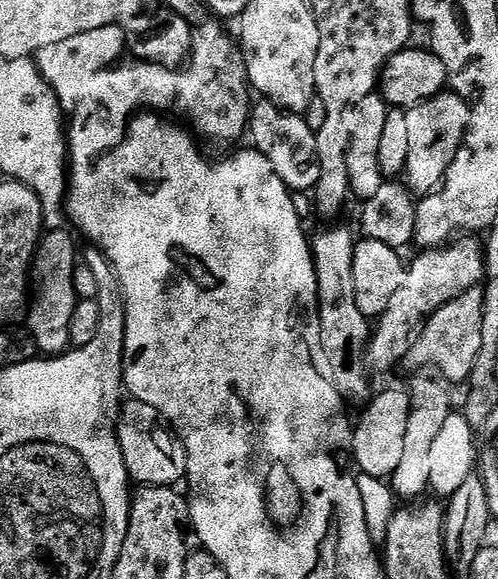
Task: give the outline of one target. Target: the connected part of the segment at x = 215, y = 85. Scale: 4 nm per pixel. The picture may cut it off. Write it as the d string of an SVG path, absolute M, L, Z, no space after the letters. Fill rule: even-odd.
M213 22L193 30L192 50L189 51L187 64L180 68L133 60L130 66L117 64L98 70L78 104L81 114L72 113L77 117L77 126L67 126L68 149L77 158L89 158L89 154L97 154L97 150L108 154L117 147L121 126L125 126L125 114L129 114L133 106L177 106L177 110L189 110L188 125L202 139L205 137L217 146L229 146L241 137L244 139L251 109L247 58L235 52L234 39L232 42L228 32L216 26L221 24Z

